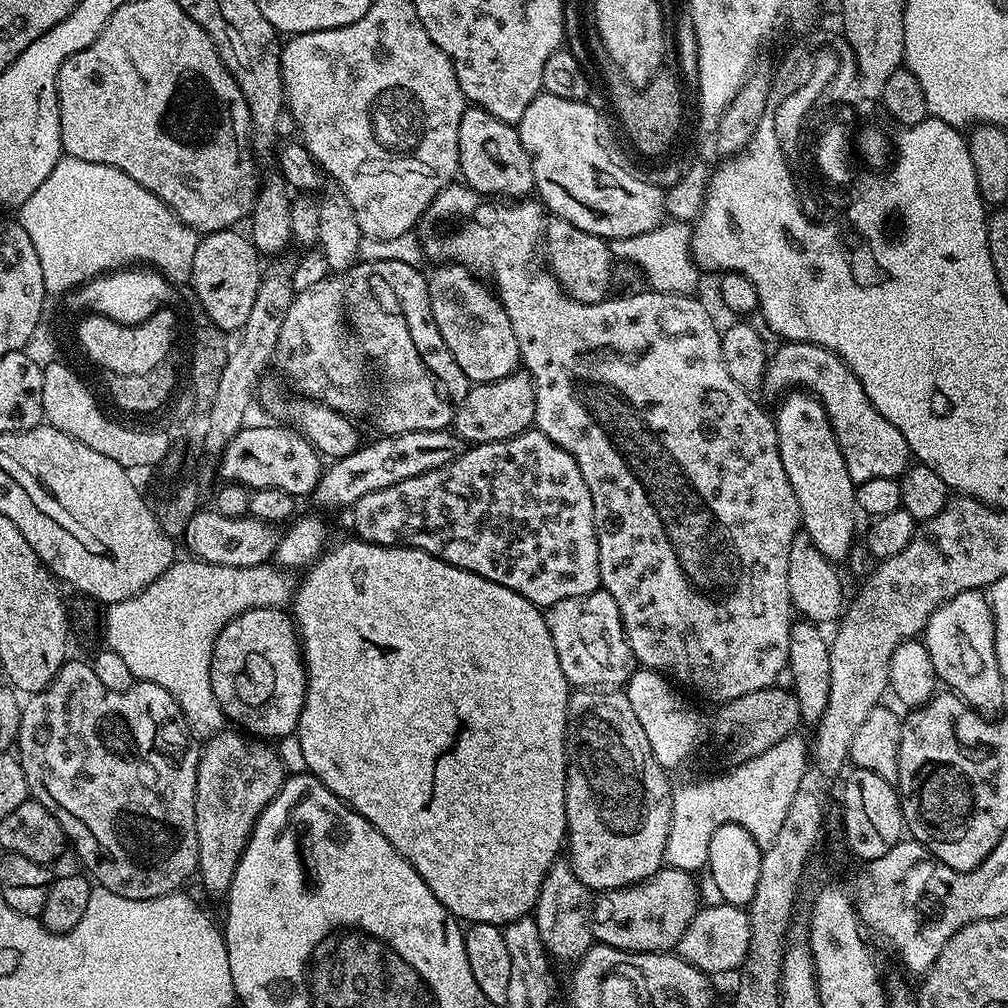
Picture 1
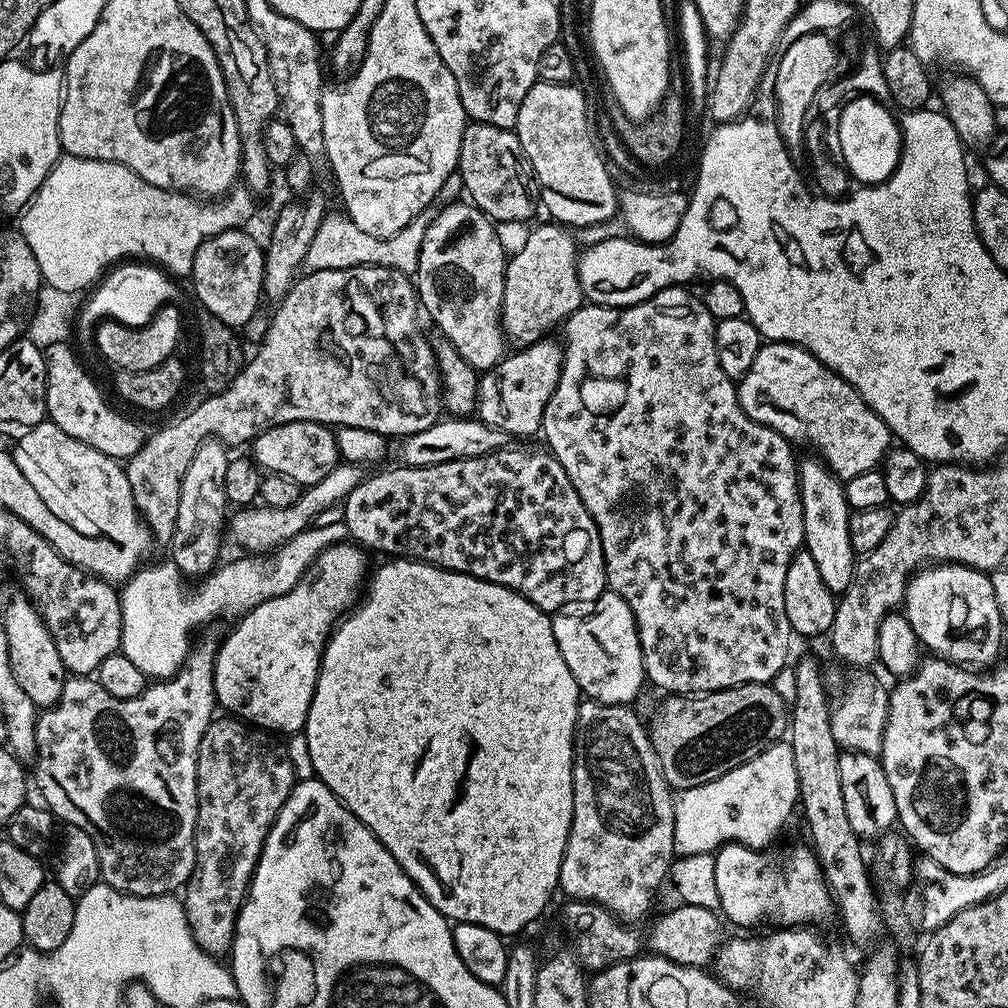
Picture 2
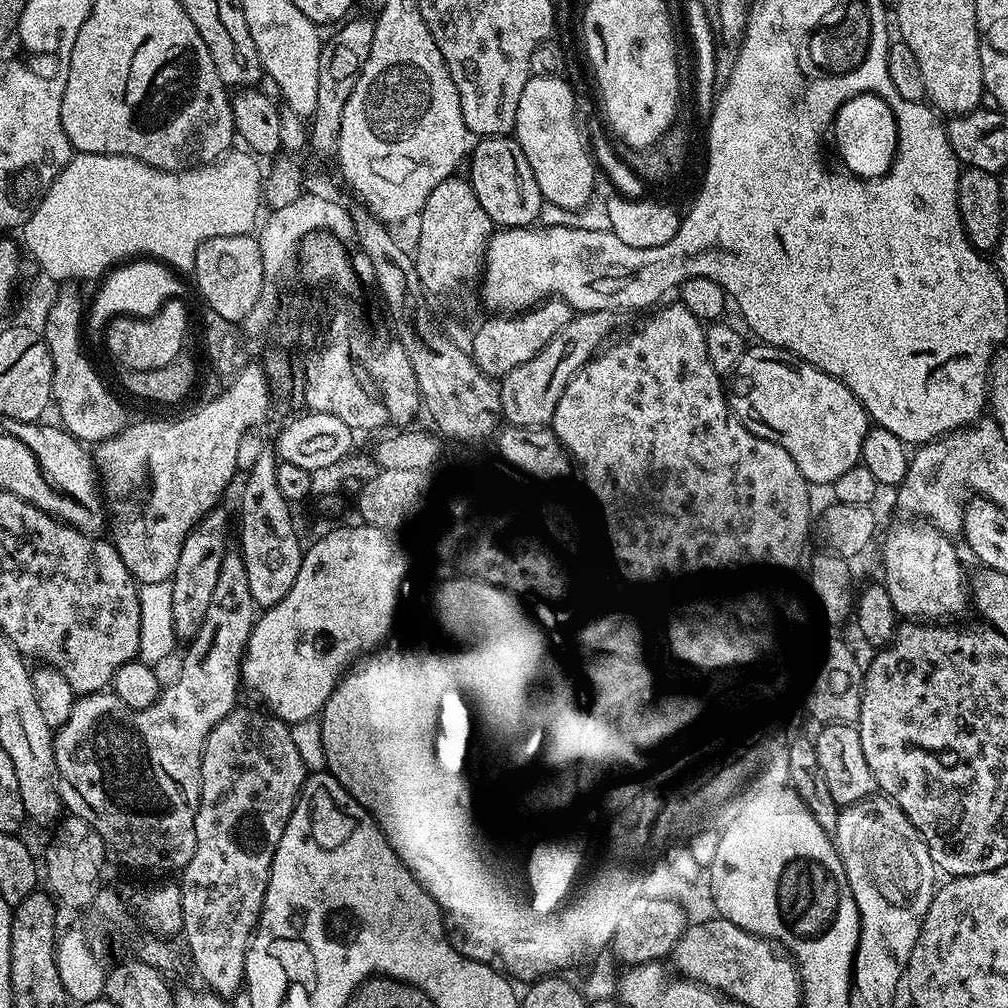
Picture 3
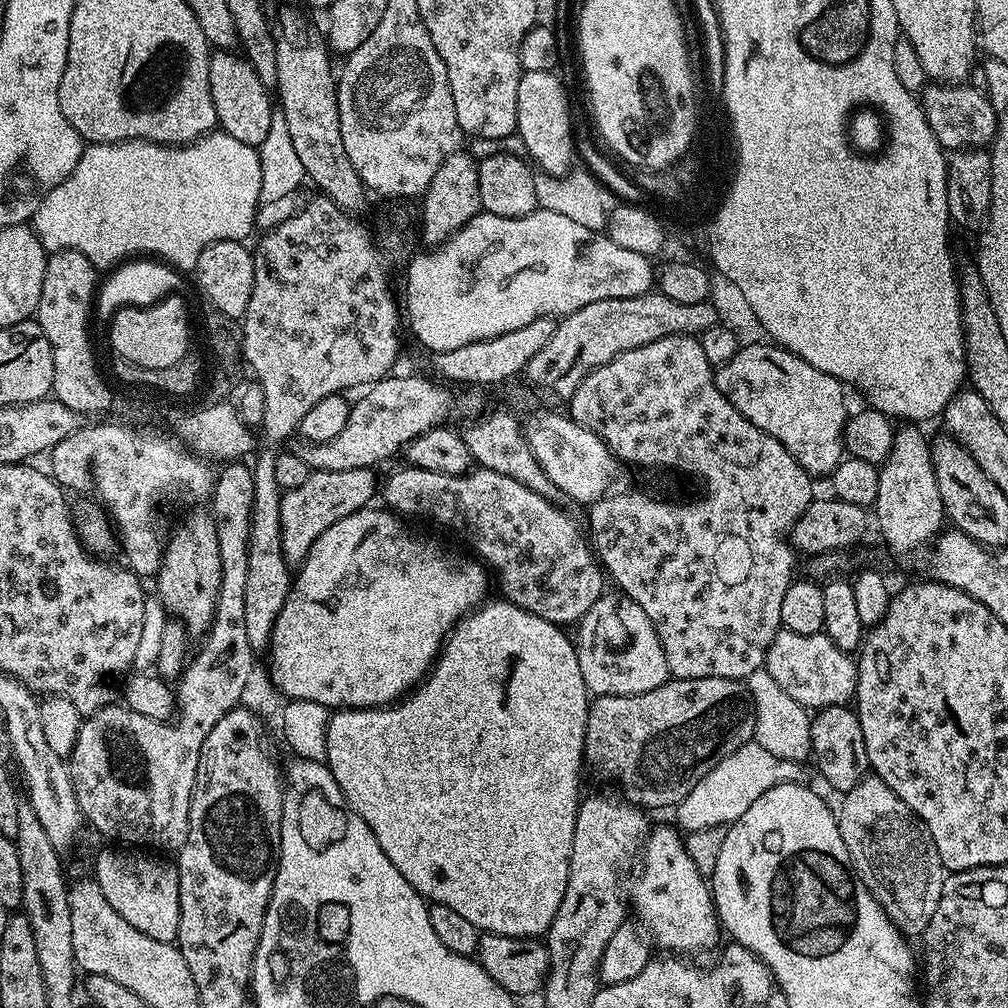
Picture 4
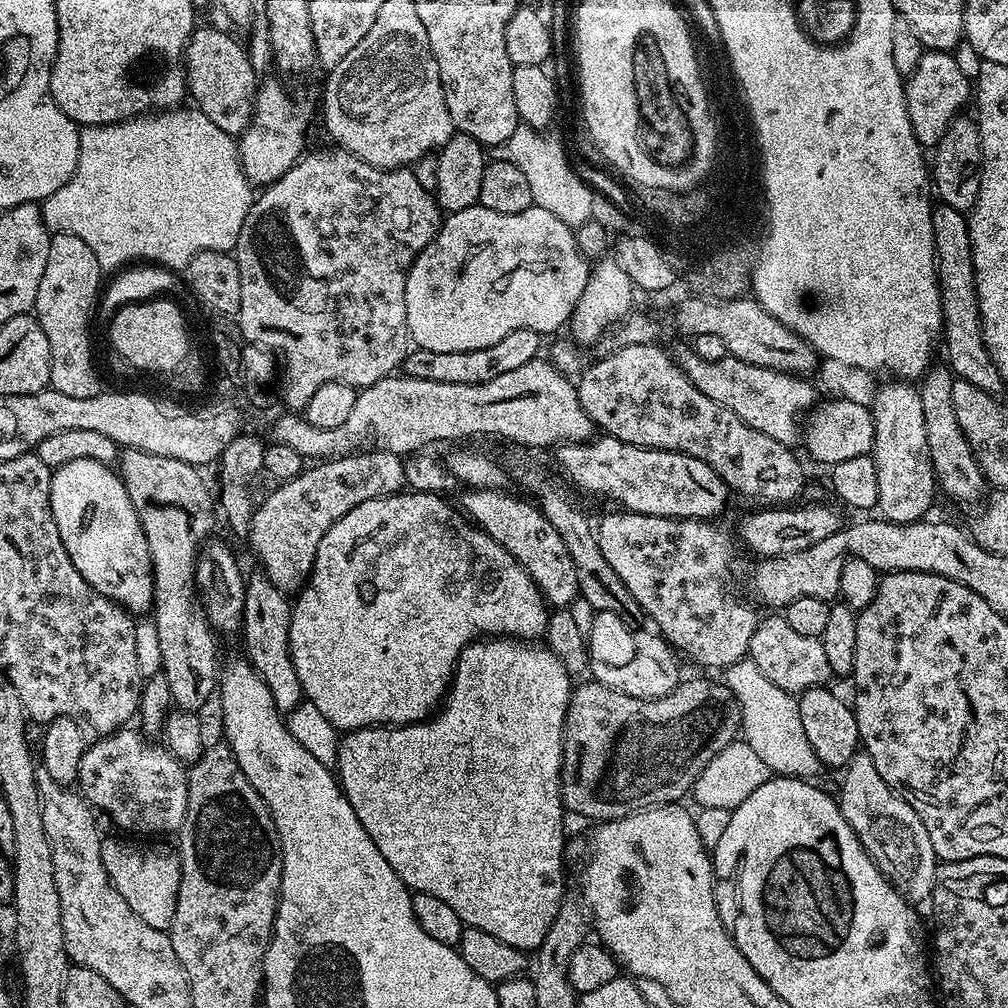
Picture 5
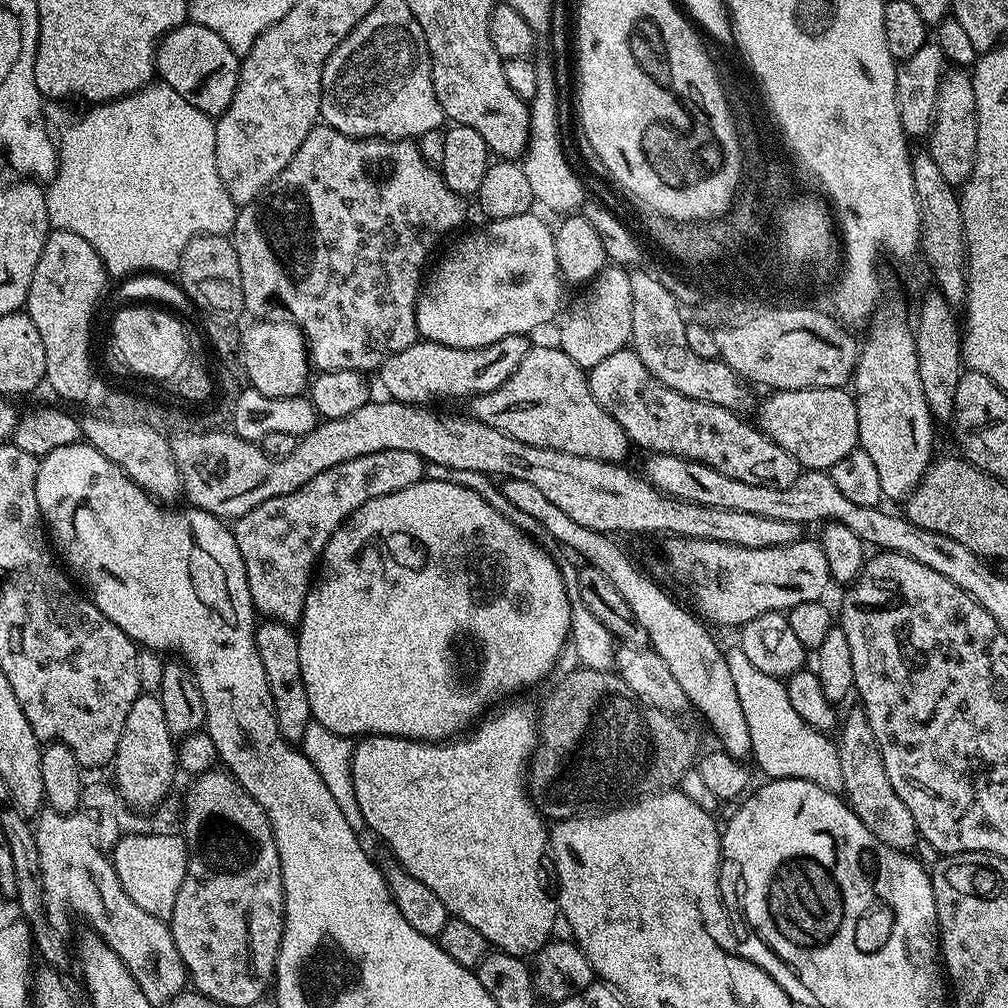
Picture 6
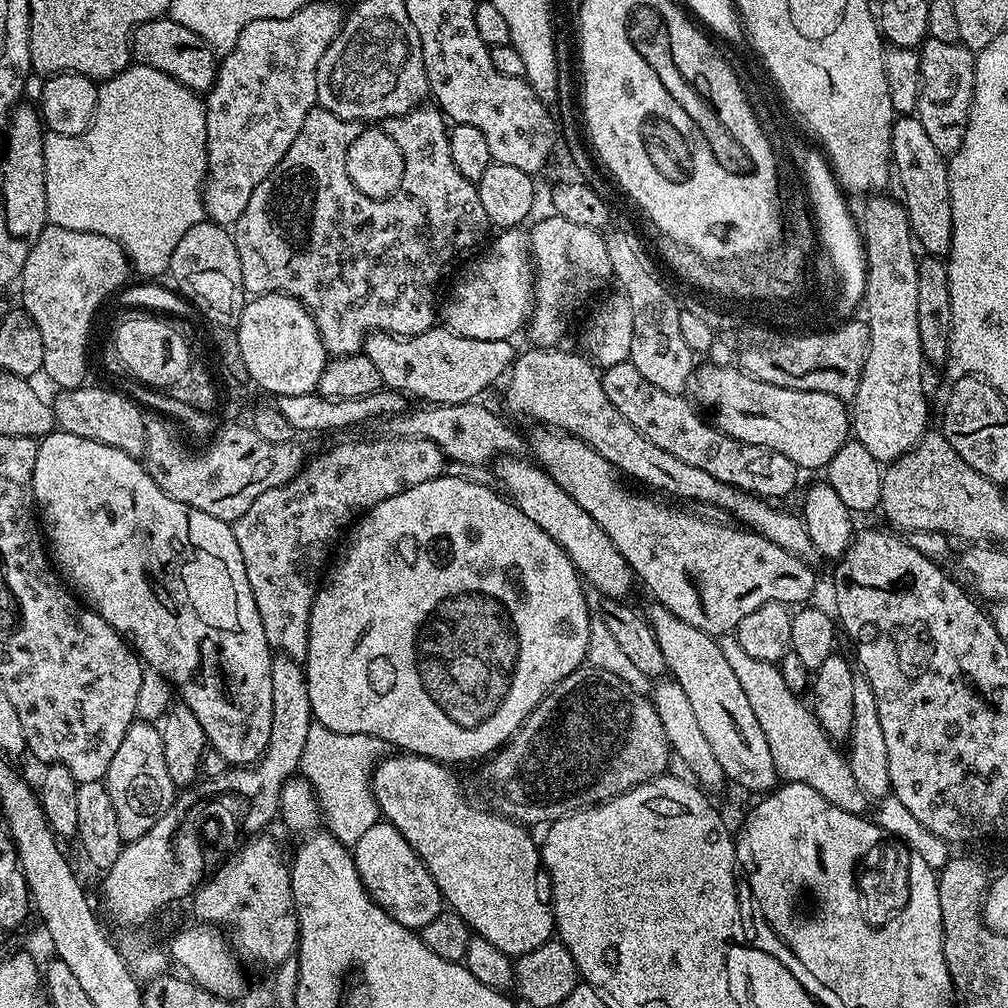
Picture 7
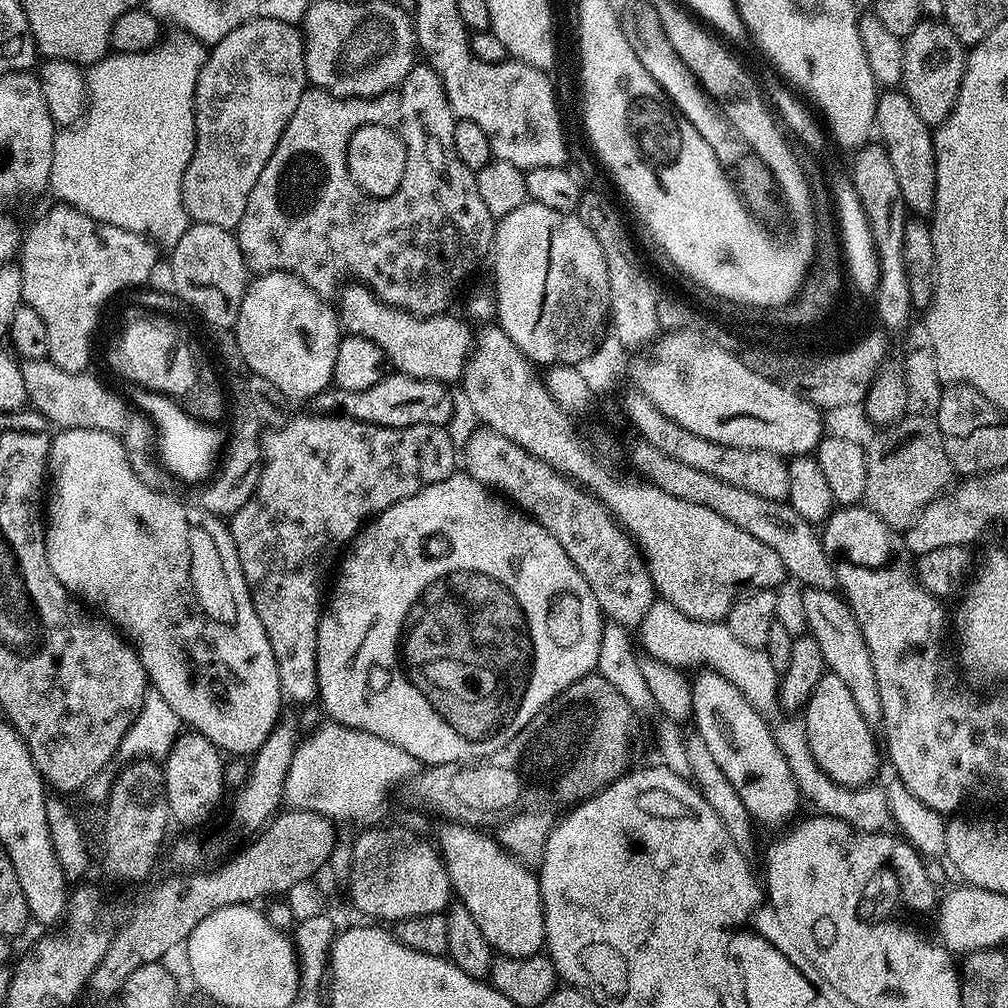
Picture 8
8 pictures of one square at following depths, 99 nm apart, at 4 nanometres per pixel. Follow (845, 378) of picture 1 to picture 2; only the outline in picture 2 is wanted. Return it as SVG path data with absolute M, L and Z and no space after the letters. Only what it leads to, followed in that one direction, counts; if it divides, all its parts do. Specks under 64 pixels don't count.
M761 343L758 358L739 380L736 393L751 420L782 434L793 445L809 444L842 482L873 471L893 447L891 430L866 406L858 390L796 344Z

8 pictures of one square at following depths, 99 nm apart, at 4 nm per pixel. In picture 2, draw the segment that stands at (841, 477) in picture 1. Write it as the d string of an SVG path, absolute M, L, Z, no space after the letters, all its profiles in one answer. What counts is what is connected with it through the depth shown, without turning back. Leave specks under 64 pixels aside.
M801 459L798 464L800 501L804 511L803 547L818 565L818 571L822 574L822 582L826 582L826 586L833 594L842 594L850 586L850 578L854 578L858 559L858 553L852 549L850 509L846 502L842 481L832 475L832 471L825 466L823 460L811 459Z

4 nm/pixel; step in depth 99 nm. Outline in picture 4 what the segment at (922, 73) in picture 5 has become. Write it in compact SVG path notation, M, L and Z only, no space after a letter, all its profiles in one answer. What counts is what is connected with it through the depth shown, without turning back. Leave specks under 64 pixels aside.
M932 82L923 89L922 107L926 122L945 150L987 149L996 138L996 115L987 95L978 94L967 82L941 84Z

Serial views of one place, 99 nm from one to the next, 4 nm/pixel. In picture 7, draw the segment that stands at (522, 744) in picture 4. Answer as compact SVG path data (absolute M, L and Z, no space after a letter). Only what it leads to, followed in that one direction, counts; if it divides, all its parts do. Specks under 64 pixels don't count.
M389 754L376 765L376 769L372 772L372 793L376 799L376 804L380 807L381 817L387 823L393 824L402 834L402 838L406 838L406 842L410 842L410 846L418 854L418 858L426 866L426 870L430 870L430 874L434 878L434 882L438 886L441 896L444 898L445 905L451 911L457 912L459 916L468 923L469 929L475 935L486 938L486 942L490 942L490 946L498 946L498 950L502 950L508 956L513 958L526 954L530 950L538 950L538 946L542 946L546 941L553 939L554 921L552 918L552 909L549 901L540 897L540 888L536 885L536 875L542 872L542 852L532 841L532 836L527 827L517 824L515 820L510 820L506 816L501 816L495 811L483 812L480 808L475 808L470 801L464 797L464 788L460 785L460 780L455 776L453 769L449 765L439 760L429 760L427 756L414 756L411 754Z

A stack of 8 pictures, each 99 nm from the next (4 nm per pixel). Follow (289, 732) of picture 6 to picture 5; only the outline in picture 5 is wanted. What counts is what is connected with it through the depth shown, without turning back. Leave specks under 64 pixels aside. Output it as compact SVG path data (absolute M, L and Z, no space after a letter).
M256 570L253 576L247 577L244 586L244 623L242 625L242 637L244 636L244 648L246 659L252 665L257 674L264 679L270 690L270 698L274 698L274 706L282 714L294 711L304 700L304 691L298 682L298 674L294 670L294 662L290 654L290 622L292 621L292 604L289 597L278 590L270 582L270 578L263 571Z

